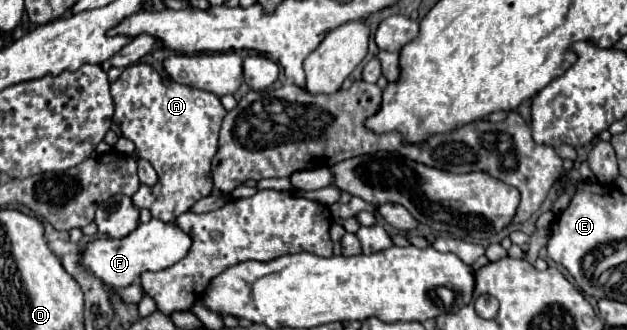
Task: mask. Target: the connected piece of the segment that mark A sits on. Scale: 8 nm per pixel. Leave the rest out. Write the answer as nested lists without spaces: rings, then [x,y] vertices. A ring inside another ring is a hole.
[[[145,63],[125,67],[121,77],[111,83],[111,95],[123,137],[135,143],[137,157],[147,159],[159,175],[155,187],[141,185],[133,195],[137,209],[147,207],[155,219],[169,223],[189,211],[195,201],[213,193],[209,181],[211,157],[217,151],[219,127],[227,115],[217,95],[161,77]]]

